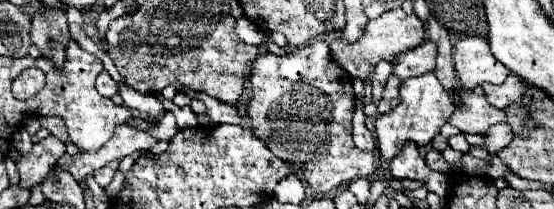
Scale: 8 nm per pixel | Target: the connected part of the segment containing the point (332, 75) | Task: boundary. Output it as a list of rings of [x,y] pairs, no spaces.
[[[314,41],[296,47],[284,57],[260,53],[248,69],[252,89],[246,115],[256,139],[280,159],[292,163],[302,179],[318,193],[376,173],[376,159],[370,151],[360,151],[352,143],[354,89],[352,77],[330,57],[328,43]]]

